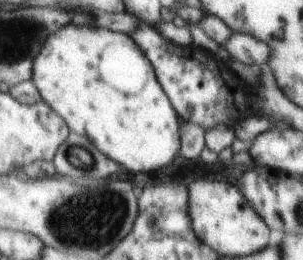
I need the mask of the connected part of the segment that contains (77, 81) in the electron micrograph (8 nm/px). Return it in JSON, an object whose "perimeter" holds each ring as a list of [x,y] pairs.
{"perimeter":[[[70,24],[66,30],[62,30],[62,34],[54,34],[38,56],[35,63],[35,72],[38,70],[38,74],[34,74],[32,81],[42,98],[50,102],[50,107],[58,110],[74,133],[90,138],[100,152],[116,160],[120,167],[132,174],[144,174],[170,166],[183,146],[181,116],[158,81],[154,66],[145,52],[126,33],[106,28],[104,25],[104,28],[78,30]]]}

